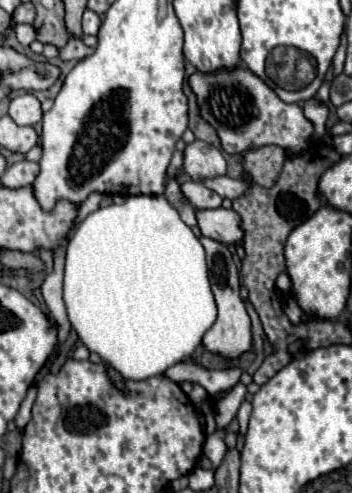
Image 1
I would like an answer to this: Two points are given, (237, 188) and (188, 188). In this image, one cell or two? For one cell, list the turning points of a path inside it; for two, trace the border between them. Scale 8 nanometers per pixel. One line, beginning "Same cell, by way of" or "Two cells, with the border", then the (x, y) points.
Two cells, with the border (202, 182), (207, 188), (214, 190), (221, 198), (224, 198)

